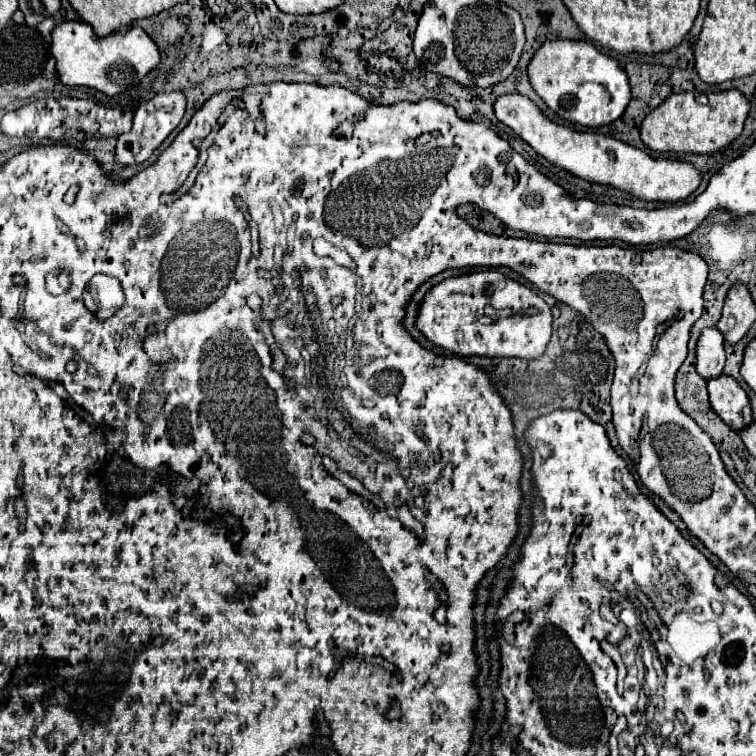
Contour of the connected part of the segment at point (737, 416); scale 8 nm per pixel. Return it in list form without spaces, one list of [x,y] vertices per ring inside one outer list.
[[[728,375],[708,383],[710,405],[716,415],[736,433],[752,425],[752,407],[744,389]]]

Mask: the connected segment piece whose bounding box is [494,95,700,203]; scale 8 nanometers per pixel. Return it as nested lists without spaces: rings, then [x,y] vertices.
[[[502,95],[494,103],[494,113],[498,121],[502,121],[516,135],[520,135],[538,155],[542,155],[556,167],[580,179],[628,191],[634,197],[644,199],[644,201],[662,201],[662,203],[686,199],[700,185],[700,171],[692,163],[654,159],[642,149],[626,145],[618,139],[598,135],[592,131],[582,133],[570,127],[556,125],[528,97]]]

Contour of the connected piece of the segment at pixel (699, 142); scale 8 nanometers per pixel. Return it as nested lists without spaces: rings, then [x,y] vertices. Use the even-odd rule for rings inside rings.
[[[736,89],[724,91],[724,93],[708,93],[698,95],[692,91],[670,95],[660,107],[656,107],[644,121],[642,121],[642,141],[656,153],[696,153],[696,155],[708,155],[724,149],[730,145],[744,127],[744,121],[748,117],[750,103],[742,93]]]

